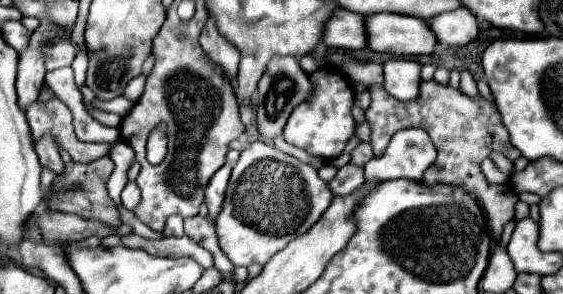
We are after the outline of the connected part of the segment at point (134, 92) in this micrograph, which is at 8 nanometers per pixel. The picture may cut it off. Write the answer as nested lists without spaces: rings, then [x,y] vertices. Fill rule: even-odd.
[[[138,75],[138,77],[134,77],[128,85],[126,85],[126,89],[124,89],[124,95],[128,97],[128,99],[132,99],[132,101],[136,101],[140,95],[142,95],[142,91],[144,91],[144,81],[146,81],[146,77],[144,75]]]

